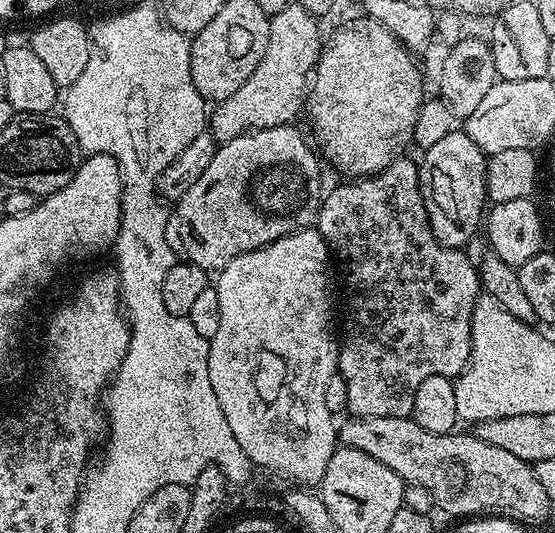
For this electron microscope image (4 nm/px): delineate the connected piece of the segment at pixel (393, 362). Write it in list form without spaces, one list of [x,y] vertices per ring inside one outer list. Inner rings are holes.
[[[399,156],[395,158],[390,165],[384,167],[383,170],[378,171],[376,174],[357,180],[346,180],[343,181],[343,183],[343,186],[336,187],[335,190],[323,200],[323,202],[320,202],[320,205],[316,210],[316,226],[322,237],[326,239],[326,245],[332,251],[336,262],[339,262],[339,264],[342,265],[342,274],[346,277],[346,327],[344,327],[343,330],[341,327],[340,330],[340,349],[338,351],[337,368],[337,373],[341,374],[342,379],[348,384],[348,404],[346,405],[346,410],[356,418],[371,418],[372,416],[396,416],[397,418],[409,418],[412,415],[412,400],[416,400],[416,388],[420,388],[420,384],[423,380],[428,380],[428,376],[444,376],[451,380],[457,379],[458,375],[466,369],[466,366],[470,362],[470,316],[474,311],[474,303],[477,302],[480,297],[478,268],[472,260],[470,262],[469,258],[462,254],[464,252],[461,249],[453,250],[447,246],[441,246],[432,236],[430,225],[426,219],[426,209],[422,204],[422,197],[420,196],[420,190],[418,188],[418,168],[413,161],[410,163],[405,156]]]

